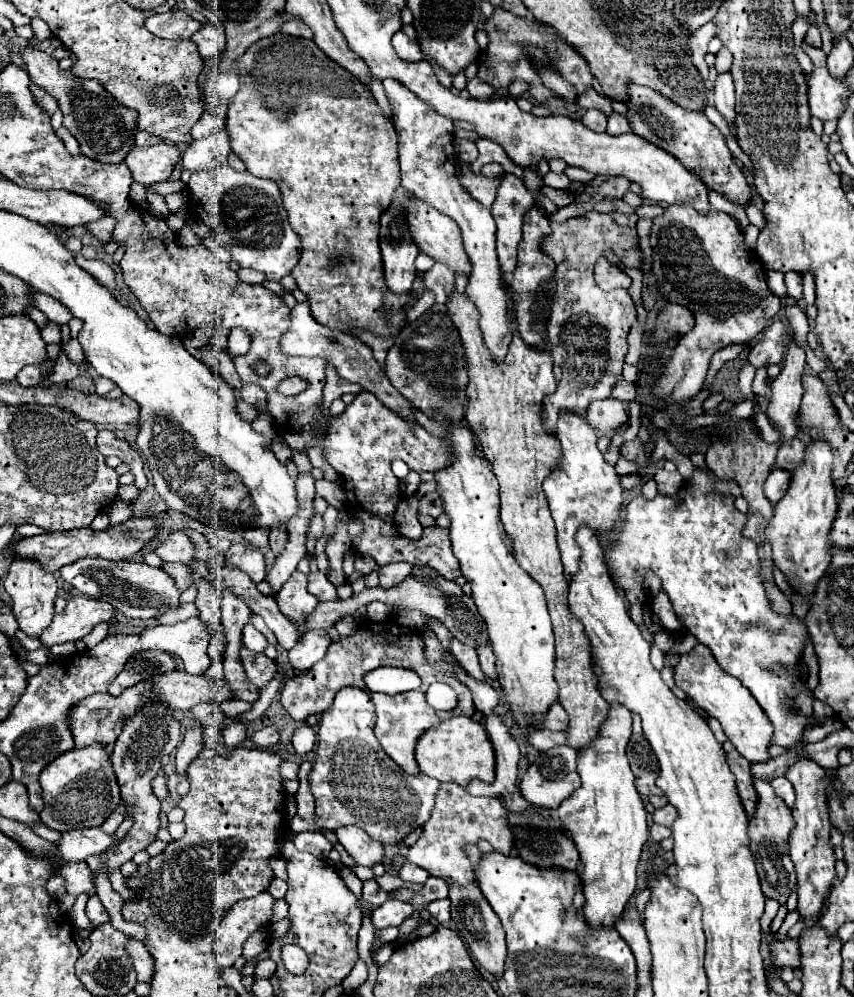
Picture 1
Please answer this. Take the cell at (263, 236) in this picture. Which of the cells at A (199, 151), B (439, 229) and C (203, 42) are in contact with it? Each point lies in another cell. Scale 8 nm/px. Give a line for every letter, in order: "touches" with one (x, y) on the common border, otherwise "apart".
A: touches (218, 164)
B: apart
C: apart

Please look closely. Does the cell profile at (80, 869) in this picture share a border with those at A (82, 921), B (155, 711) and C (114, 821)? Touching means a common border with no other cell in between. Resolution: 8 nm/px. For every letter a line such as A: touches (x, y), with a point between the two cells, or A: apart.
A: touches (84, 894)
B: touches (88, 867)
C: apart

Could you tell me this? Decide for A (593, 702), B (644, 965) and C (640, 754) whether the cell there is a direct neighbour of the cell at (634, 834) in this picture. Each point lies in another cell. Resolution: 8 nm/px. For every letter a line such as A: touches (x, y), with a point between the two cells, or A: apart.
A: touches (599, 729)
B: touches (621, 914)
C: touches (632, 771)

